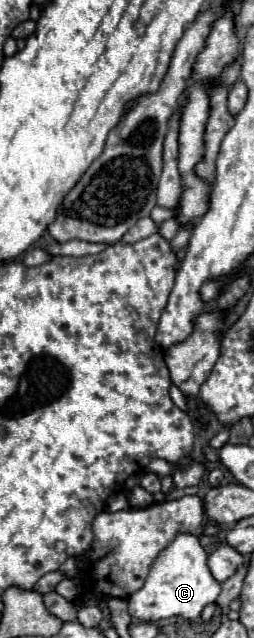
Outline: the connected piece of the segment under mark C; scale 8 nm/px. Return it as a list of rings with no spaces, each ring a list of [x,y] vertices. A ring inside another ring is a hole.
[[[178,533],[174,541],[156,557],[144,587],[128,597],[128,613],[140,621],[160,621],[174,615],[196,619],[206,605],[216,601],[218,595],[220,583],[208,571],[206,551],[202,549],[198,537],[190,533]]]

